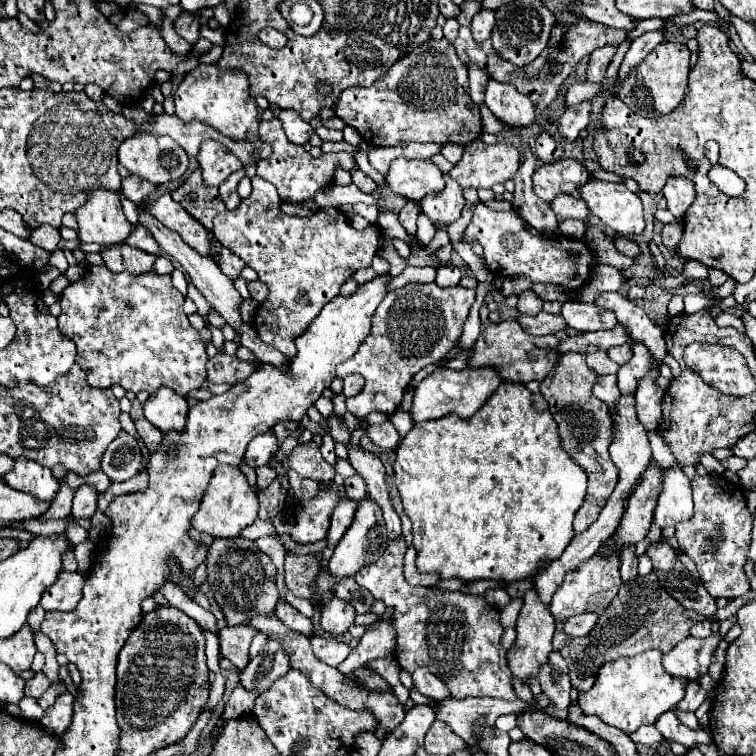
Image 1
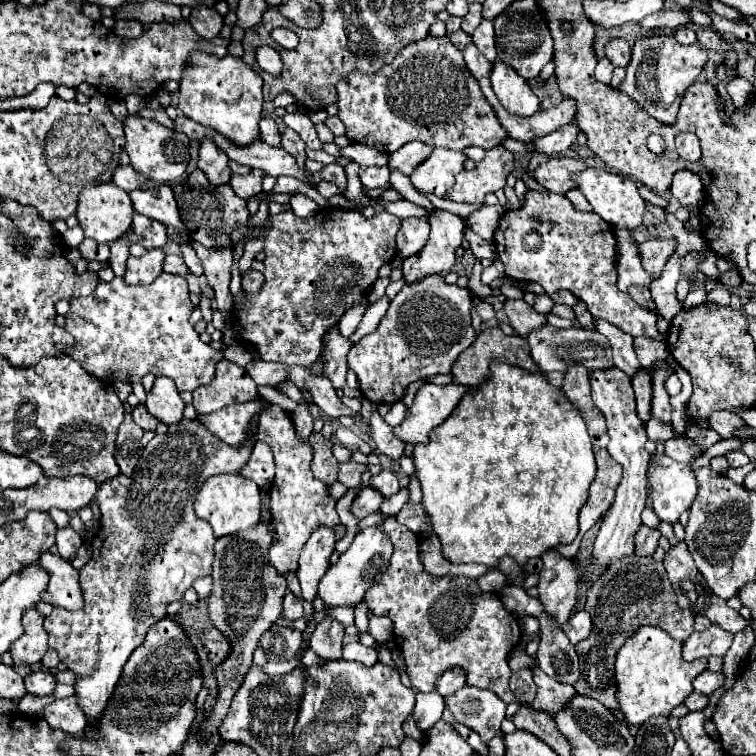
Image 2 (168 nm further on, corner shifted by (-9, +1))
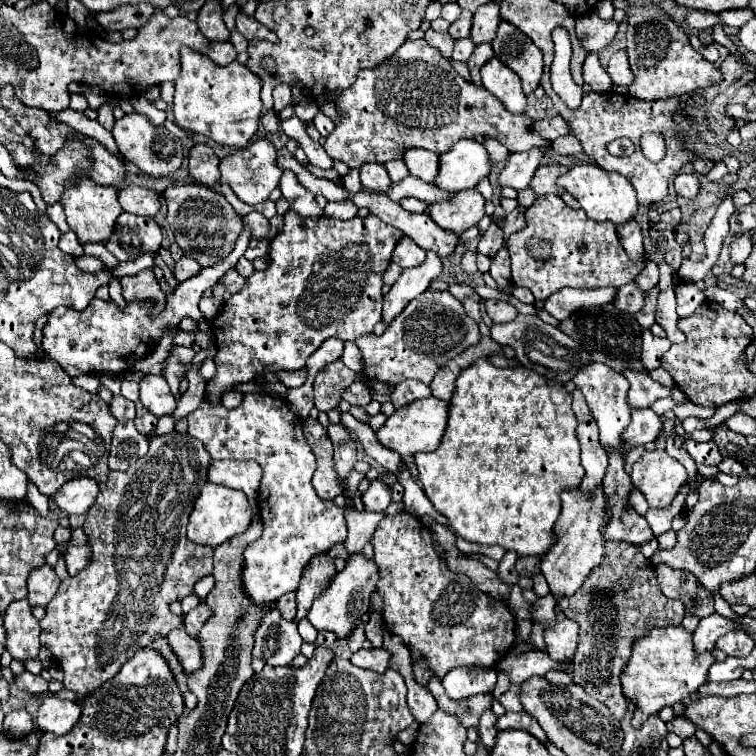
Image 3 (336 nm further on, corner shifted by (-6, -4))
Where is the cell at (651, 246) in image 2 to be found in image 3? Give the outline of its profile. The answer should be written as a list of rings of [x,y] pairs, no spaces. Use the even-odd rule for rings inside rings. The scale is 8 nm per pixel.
[[[651,261],[651,263],[647,265],[645,273],[641,273],[641,275],[635,279],[635,283],[641,287],[643,293],[647,293],[649,289],[653,289],[653,287],[657,285],[657,279],[659,279],[659,267],[657,267],[657,263]]]

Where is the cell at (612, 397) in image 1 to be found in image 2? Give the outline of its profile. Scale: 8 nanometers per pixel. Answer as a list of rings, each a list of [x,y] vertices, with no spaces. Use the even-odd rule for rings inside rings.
[[[618,368],[596,370],[590,374],[590,382],[592,382],[592,400],[606,418],[608,436],[610,436],[608,452],[618,464],[622,464],[622,470],[624,470],[622,482],[616,490],[616,498],[610,510],[606,512],[594,542],[590,566],[598,566],[602,574],[608,568],[608,564],[612,564],[612,560],[634,556],[634,534],[642,524],[640,514],[644,510],[644,500],[646,500],[646,468],[648,468],[650,454],[644,448],[646,424],[640,424],[640,418],[636,416],[636,400],[634,400],[634,390],[630,386],[630,376],[620,372]]]

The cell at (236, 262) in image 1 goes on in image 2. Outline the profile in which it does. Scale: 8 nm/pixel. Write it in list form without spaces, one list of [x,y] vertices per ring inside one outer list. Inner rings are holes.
[[[190,242],[196,256],[204,266],[204,274],[210,286],[216,290],[216,304],[218,310],[230,312],[234,306],[234,298],[230,293],[230,280],[232,280],[232,266],[234,266],[234,248],[204,248],[196,242]]]

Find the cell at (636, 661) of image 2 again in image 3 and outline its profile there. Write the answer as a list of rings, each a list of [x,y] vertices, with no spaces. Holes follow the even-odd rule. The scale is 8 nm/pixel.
[[[681,625],[653,629],[647,637],[637,639],[633,643],[631,659],[621,673],[623,693],[637,705],[633,725],[639,727],[647,717],[657,715],[661,707],[671,707],[673,703],[687,699],[707,681],[707,671],[713,663],[713,653],[697,653],[693,649],[691,633]]]

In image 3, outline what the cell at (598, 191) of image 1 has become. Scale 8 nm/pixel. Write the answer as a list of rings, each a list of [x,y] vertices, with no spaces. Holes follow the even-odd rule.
[[[593,163],[573,165],[565,175],[557,177],[557,185],[569,191],[581,205],[581,209],[593,219],[593,221],[613,221],[615,225],[623,225],[629,219],[635,217],[639,205],[635,197],[633,185],[619,173],[609,173]]]

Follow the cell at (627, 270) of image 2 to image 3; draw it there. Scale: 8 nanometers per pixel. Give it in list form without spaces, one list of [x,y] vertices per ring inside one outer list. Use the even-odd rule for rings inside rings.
[[[607,287],[607,289],[561,289],[561,291],[553,293],[545,301],[543,307],[545,307],[545,311],[549,311],[549,315],[563,321],[563,319],[571,317],[575,313],[575,309],[611,303],[611,299],[615,299],[615,291],[617,289],[613,289],[613,287]]]

